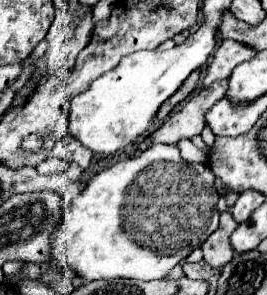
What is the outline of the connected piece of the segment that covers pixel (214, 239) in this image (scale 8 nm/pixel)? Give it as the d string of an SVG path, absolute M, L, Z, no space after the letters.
M221 212L219 218L219 228L205 240L205 244L201 246L205 262L211 264L213 268L223 268L227 262L231 262L233 258L233 250L229 246L229 236L231 232L237 228L239 224L233 220L233 216L229 212Z

